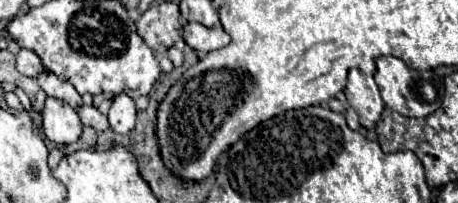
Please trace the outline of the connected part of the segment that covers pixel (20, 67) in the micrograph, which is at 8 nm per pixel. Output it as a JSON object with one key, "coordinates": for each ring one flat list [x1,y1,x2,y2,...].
{"coordinates":[[19,51,17,53,17,71,27,77,37,77,45,71,39,55,35,51]]}

